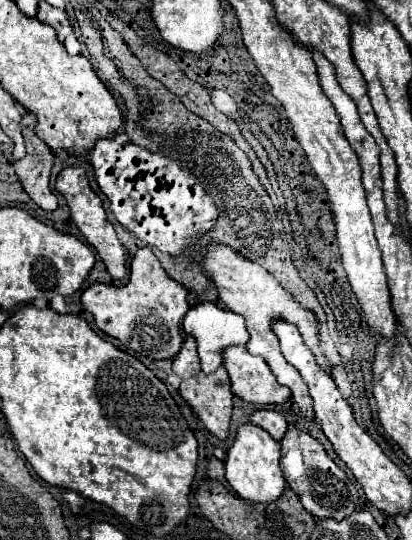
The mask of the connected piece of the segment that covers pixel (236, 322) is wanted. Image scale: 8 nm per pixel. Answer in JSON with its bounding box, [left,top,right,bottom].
[183,302,249,374]

